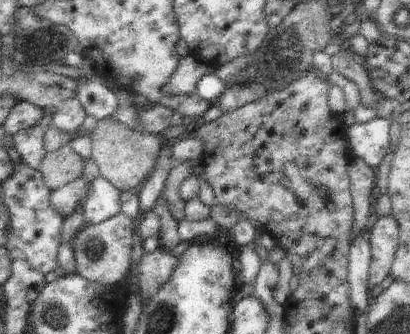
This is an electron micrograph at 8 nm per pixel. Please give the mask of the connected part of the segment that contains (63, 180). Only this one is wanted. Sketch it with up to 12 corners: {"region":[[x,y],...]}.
{"region":[[66,145],[39,171],[54,191],[83,176],[85,161]]}

